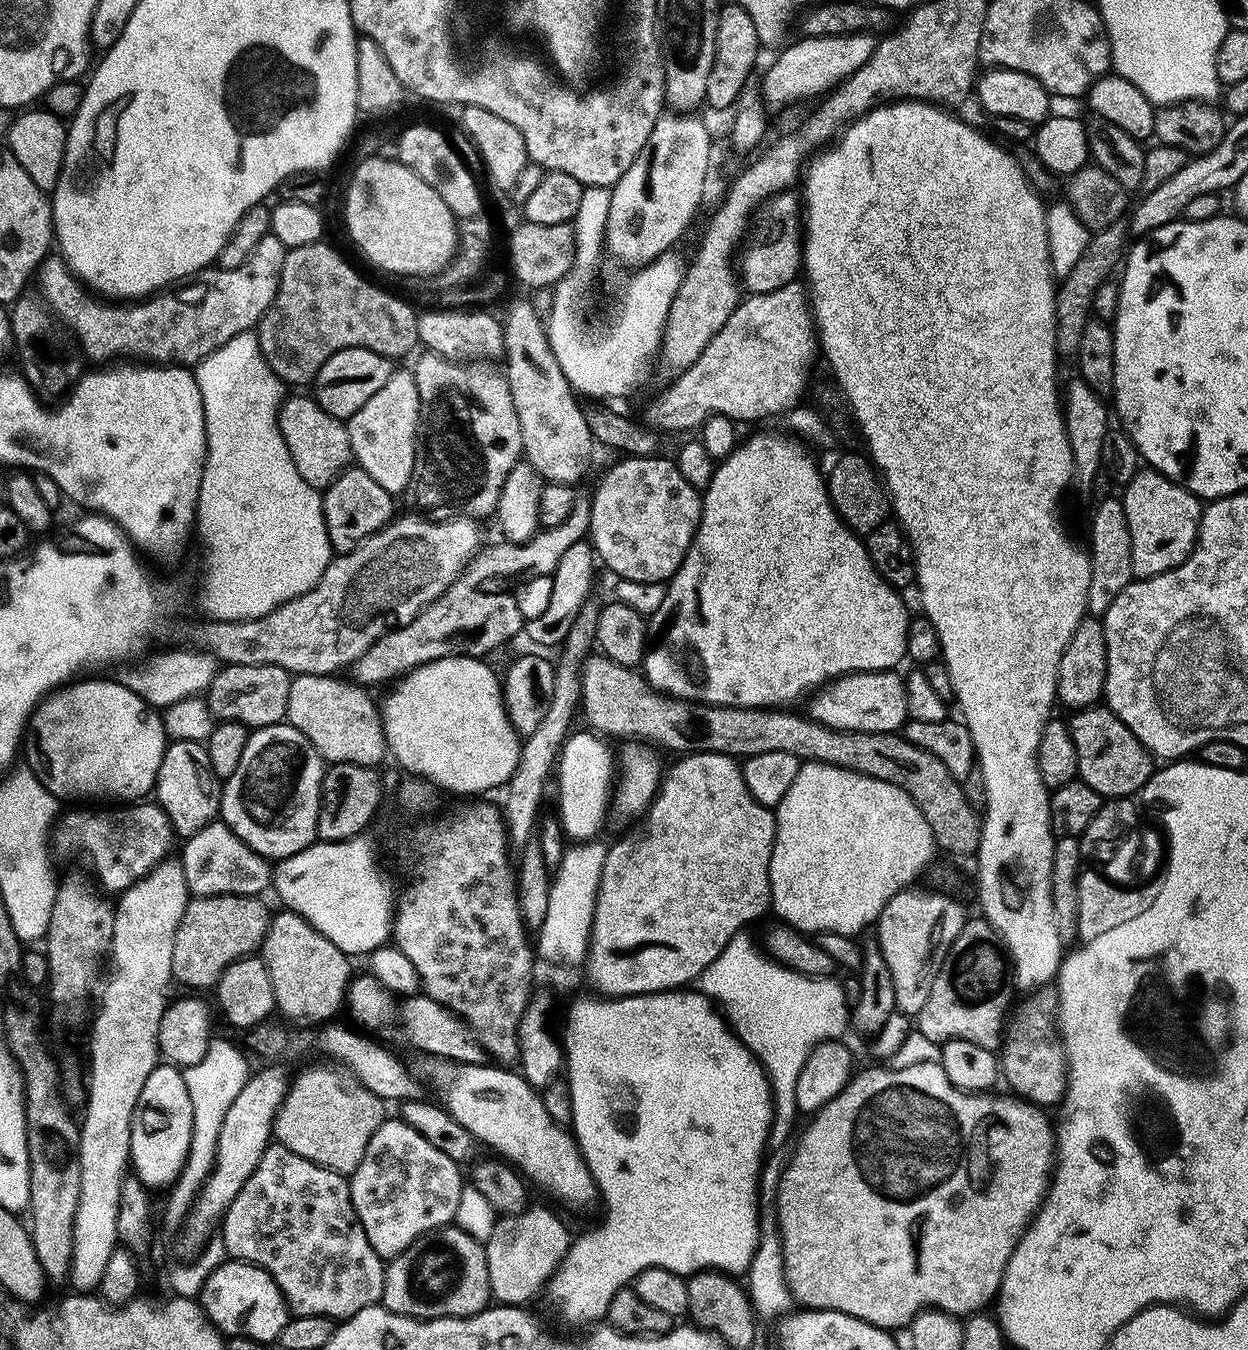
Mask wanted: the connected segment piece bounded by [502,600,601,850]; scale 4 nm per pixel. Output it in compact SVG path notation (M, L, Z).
M594 600L584 604L579 614L575 616L575 622L570 626L564 643L560 646L560 658L555 661L556 669L554 678L553 697L550 700L550 707L538 729L534 730L521 745L519 766L512 777L508 789L506 806L502 811L505 817L505 824L508 828L509 843L515 849L522 849L532 839L534 832L534 820L542 800L544 786L548 774L553 771L561 749L571 731L570 724L576 712L579 711L583 696L581 694L580 673L583 671L585 660L591 655L595 647L597 634L597 620L601 607Z

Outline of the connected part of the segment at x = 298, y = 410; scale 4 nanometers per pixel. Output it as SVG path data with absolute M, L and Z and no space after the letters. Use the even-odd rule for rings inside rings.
M311 395L292 396L289 400L287 397L278 409L278 423L286 442L286 450L290 450L290 458L298 474L302 474L302 478L312 488L327 488L338 475L336 460L349 459L352 456L347 423L326 414L326 410L322 410Z

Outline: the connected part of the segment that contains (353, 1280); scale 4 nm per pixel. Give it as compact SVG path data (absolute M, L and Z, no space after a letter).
M279 1142L268 1145L254 1174L246 1178L246 1186L242 1186L234 1202L230 1202L224 1212L223 1228L227 1255L265 1268L297 1316L330 1316L343 1322L358 1314L358 1310L366 1310L384 1299L386 1261L370 1246L370 1238L366 1238L366 1230L354 1210L349 1177L302 1158L302 1154L286 1150Z

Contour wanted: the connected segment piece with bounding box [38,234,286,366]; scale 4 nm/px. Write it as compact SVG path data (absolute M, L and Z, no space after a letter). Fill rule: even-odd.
M270 234L262 238L258 246L254 246L250 258L246 258L246 262L238 266L238 270L209 266L195 278L171 290L161 291L135 302L109 302L107 299L98 298L97 293L81 284L80 279L69 270L63 256L49 254L38 269L38 292L47 304L48 311L71 335L72 332L76 335L75 343L87 359L89 356L96 363L93 365L104 366L109 362L120 362L127 358L132 362L147 362L152 366L195 366L222 345L232 344L235 336L240 336L243 332L251 333L259 324L276 297L285 251L284 244Z

